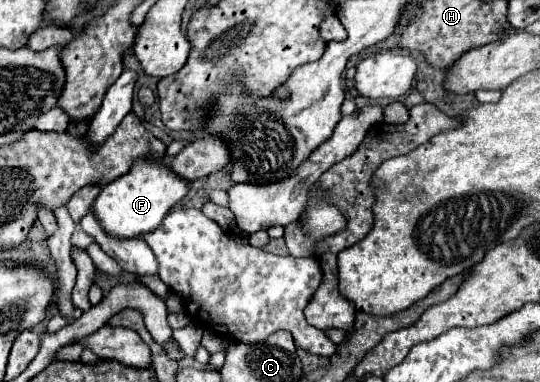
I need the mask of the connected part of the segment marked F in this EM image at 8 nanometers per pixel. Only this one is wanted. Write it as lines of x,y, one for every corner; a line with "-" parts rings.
136,161
132,171
108,183
96,197
92,211
110,237
130,239
156,231
166,213
188,193
188,183
166,169
164,161

